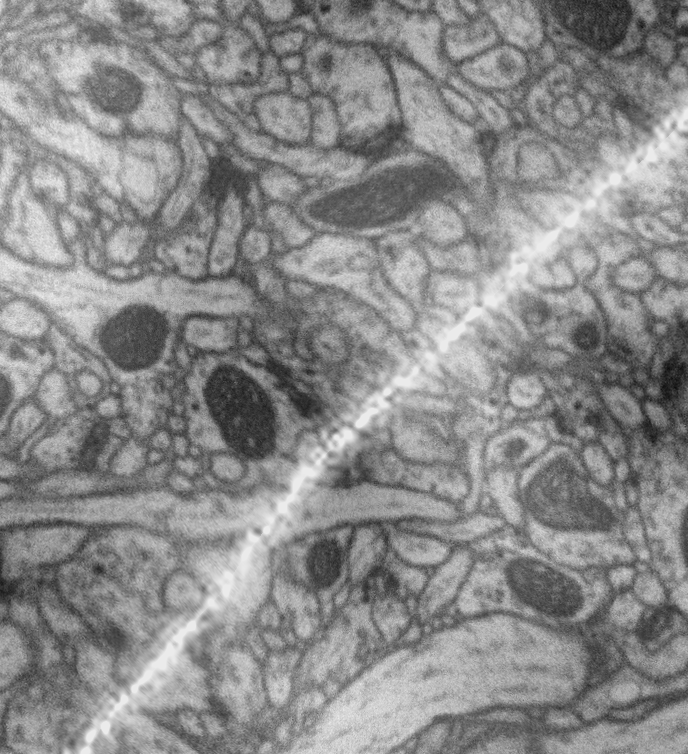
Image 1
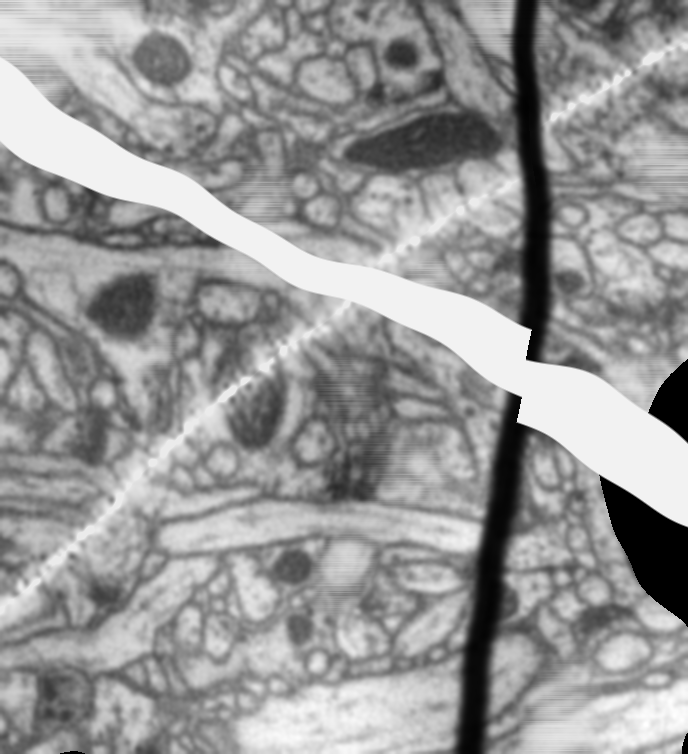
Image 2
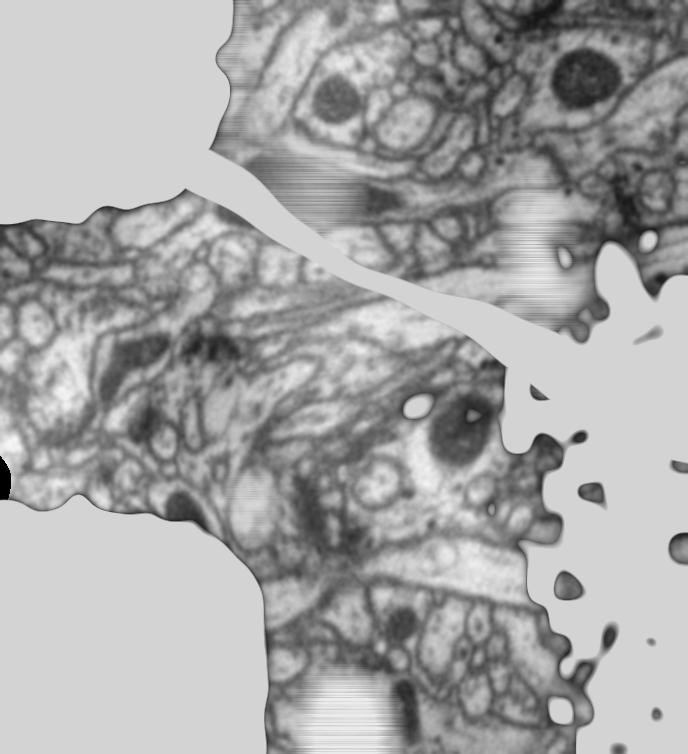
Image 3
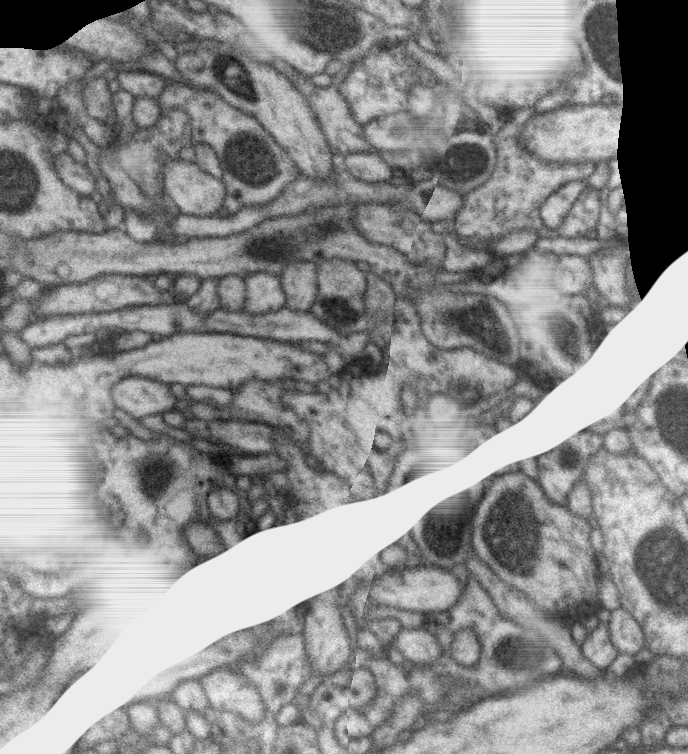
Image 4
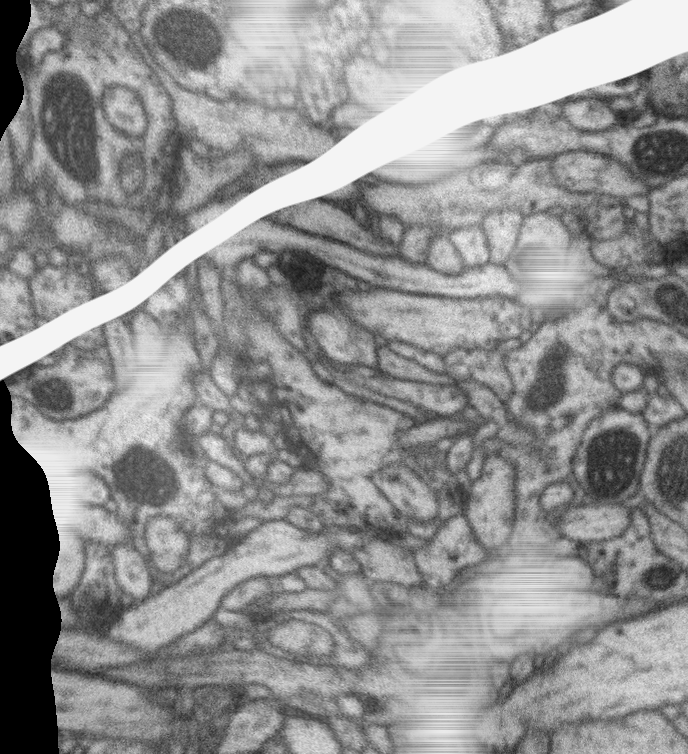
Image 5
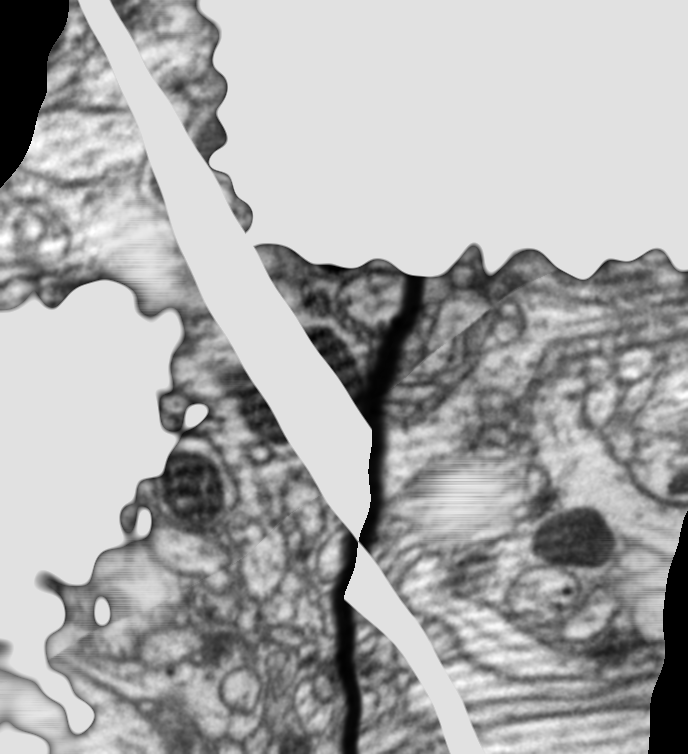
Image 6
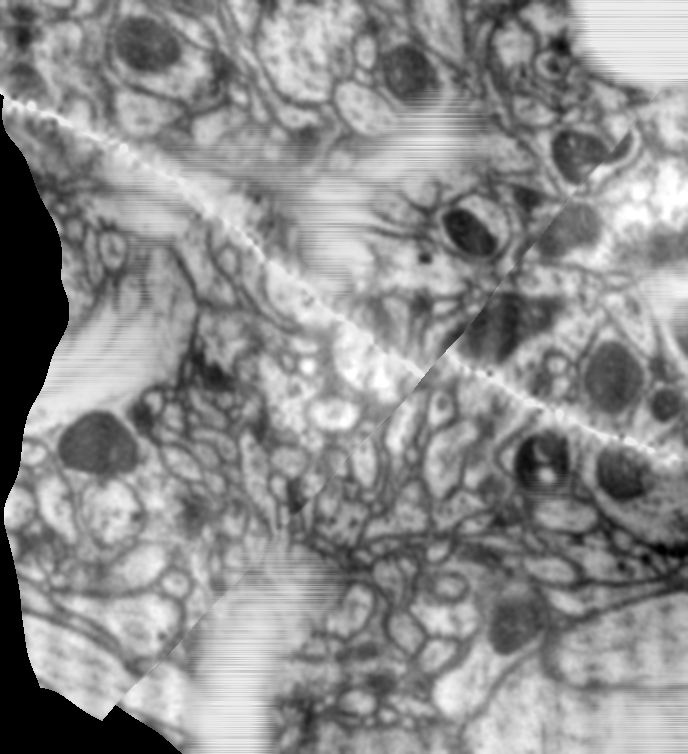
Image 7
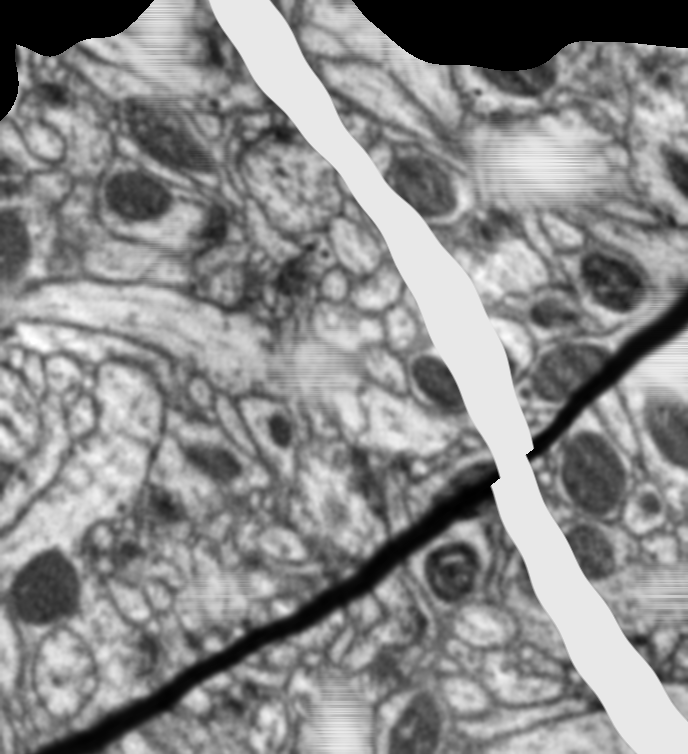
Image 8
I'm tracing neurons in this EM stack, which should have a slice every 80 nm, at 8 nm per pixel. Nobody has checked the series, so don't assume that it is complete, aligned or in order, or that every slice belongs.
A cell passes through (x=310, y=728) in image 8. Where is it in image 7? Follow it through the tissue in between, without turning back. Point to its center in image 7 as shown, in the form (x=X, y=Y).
(x=401, y=628)

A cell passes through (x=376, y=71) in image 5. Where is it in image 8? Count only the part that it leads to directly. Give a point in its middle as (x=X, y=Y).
(x=355, y=250)

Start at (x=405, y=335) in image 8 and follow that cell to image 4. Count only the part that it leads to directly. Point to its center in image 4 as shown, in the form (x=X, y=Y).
(x=264, y=295)

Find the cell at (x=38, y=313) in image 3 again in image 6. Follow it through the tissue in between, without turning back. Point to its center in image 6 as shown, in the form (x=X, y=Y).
(x=15, y=297)

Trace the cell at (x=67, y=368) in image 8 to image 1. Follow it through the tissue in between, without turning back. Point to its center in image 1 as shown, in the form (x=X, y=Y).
(x=21, y=319)

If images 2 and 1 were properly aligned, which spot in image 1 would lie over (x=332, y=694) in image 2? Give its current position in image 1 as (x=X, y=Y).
(x=376, y=676)

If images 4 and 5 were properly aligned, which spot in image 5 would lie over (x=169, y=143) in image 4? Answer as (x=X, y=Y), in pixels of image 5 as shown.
(x=347, y=31)

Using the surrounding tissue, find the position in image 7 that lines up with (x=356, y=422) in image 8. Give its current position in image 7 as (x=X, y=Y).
(x=371, y=266)

